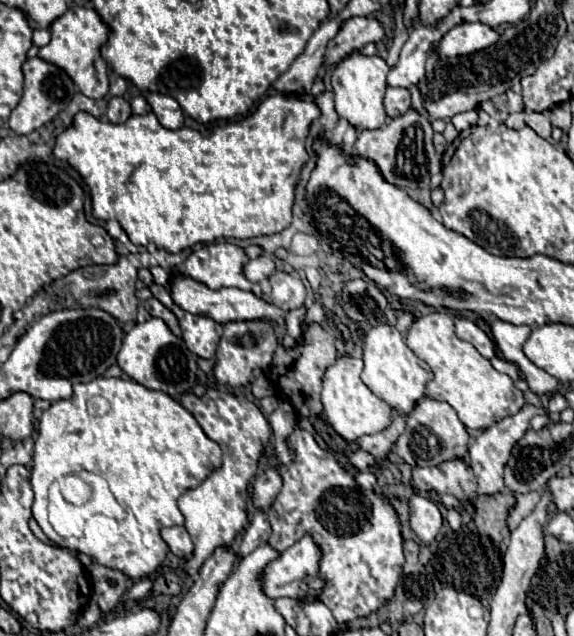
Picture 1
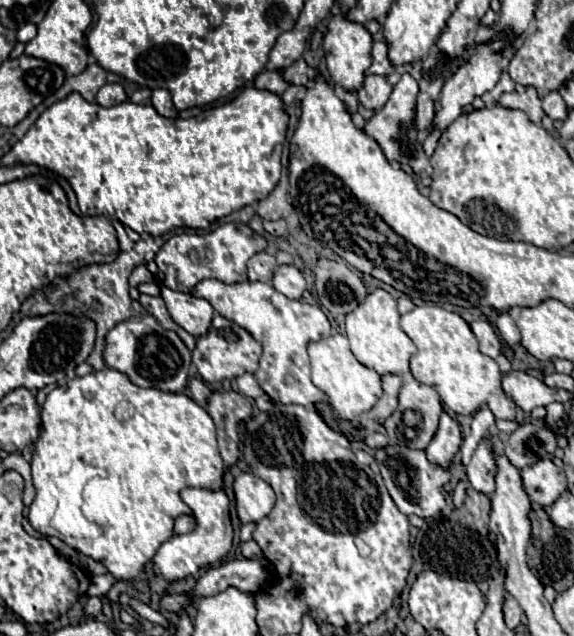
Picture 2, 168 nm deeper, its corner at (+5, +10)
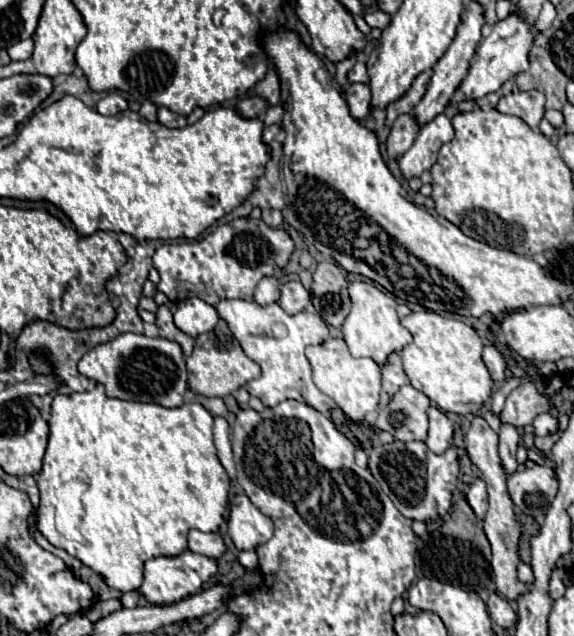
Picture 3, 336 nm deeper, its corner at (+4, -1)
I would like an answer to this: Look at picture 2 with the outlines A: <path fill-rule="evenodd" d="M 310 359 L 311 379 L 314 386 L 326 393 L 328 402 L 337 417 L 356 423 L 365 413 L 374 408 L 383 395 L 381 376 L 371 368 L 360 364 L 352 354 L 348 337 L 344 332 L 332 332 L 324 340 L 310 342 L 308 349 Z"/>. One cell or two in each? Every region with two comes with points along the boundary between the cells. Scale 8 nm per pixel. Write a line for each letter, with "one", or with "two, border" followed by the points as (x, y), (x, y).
A: one

